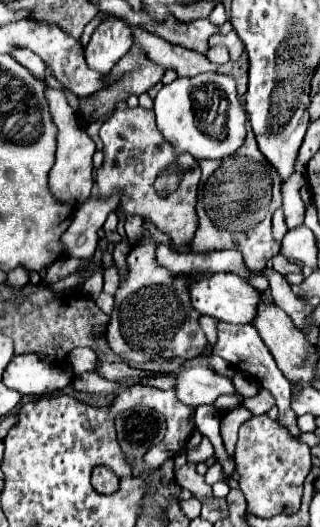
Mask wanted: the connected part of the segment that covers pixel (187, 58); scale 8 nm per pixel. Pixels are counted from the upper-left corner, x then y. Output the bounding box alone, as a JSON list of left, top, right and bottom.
[133,26,217,76]

